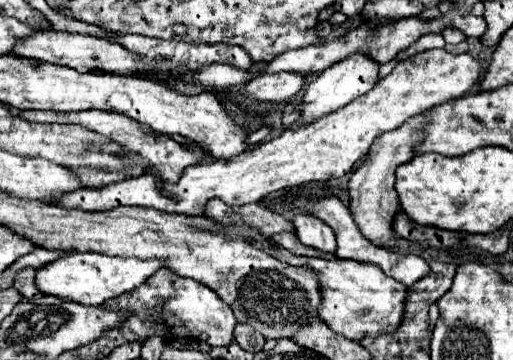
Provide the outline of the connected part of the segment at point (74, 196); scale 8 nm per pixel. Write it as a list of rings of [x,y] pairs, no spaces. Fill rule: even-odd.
[[[427,50],[401,58],[389,76],[381,78],[367,94],[353,100],[345,108],[331,112],[307,126],[293,124],[279,138],[261,142],[229,162],[213,160],[207,164],[189,166],[177,184],[163,180],[161,188],[157,188],[155,176],[143,174],[105,188],[81,188],[77,192],[63,194],[49,204],[65,210],[75,208],[85,212],[101,212],[115,206],[143,206],[177,214],[203,214],[205,204],[211,198],[221,198],[229,206],[259,202],[263,196],[289,186],[303,186],[305,182],[343,176],[369,152],[375,138],[399,128],[405,120],[429,110],[431,106],[465,96],[475,84],[481,82],[481,76],[483,62],[473,58],[469,52],[451,54],[447,50]]]

